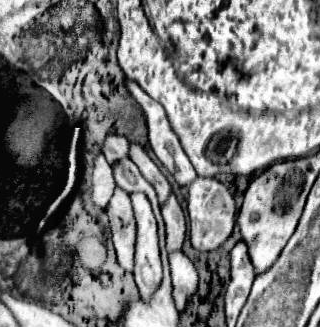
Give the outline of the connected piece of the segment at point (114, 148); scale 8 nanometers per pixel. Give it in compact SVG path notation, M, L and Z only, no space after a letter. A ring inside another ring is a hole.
M108 133L102 145L102 153L106 157L106 161L112 165L114 161L120 161L122 157L128 157L128 139L124 135L118 133Z

